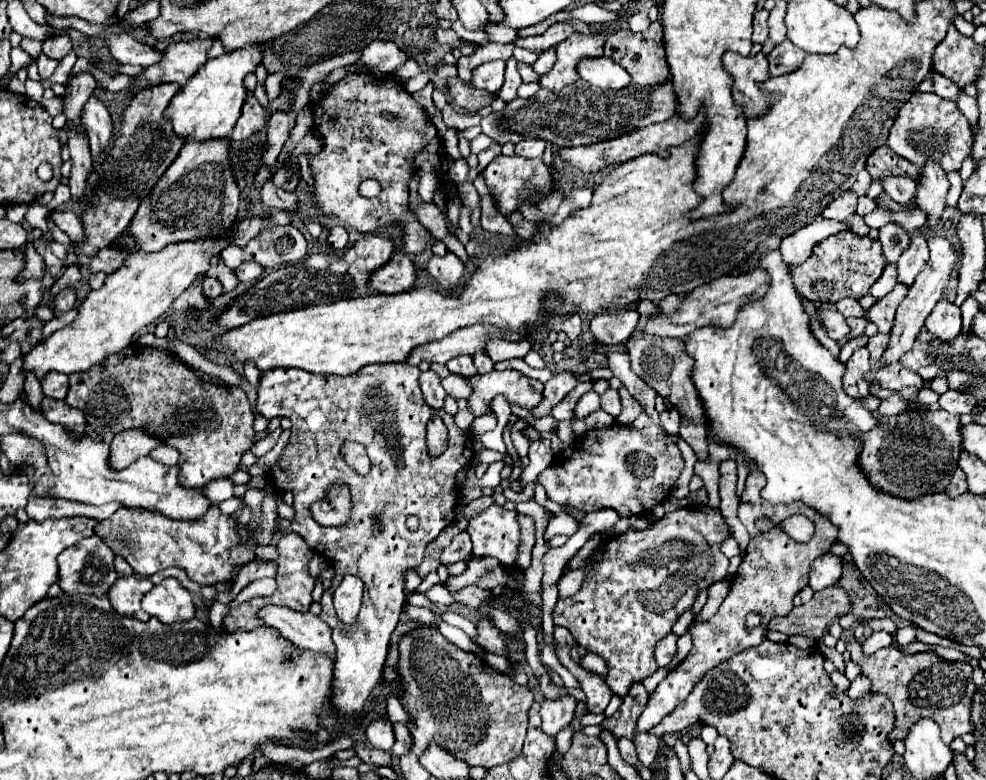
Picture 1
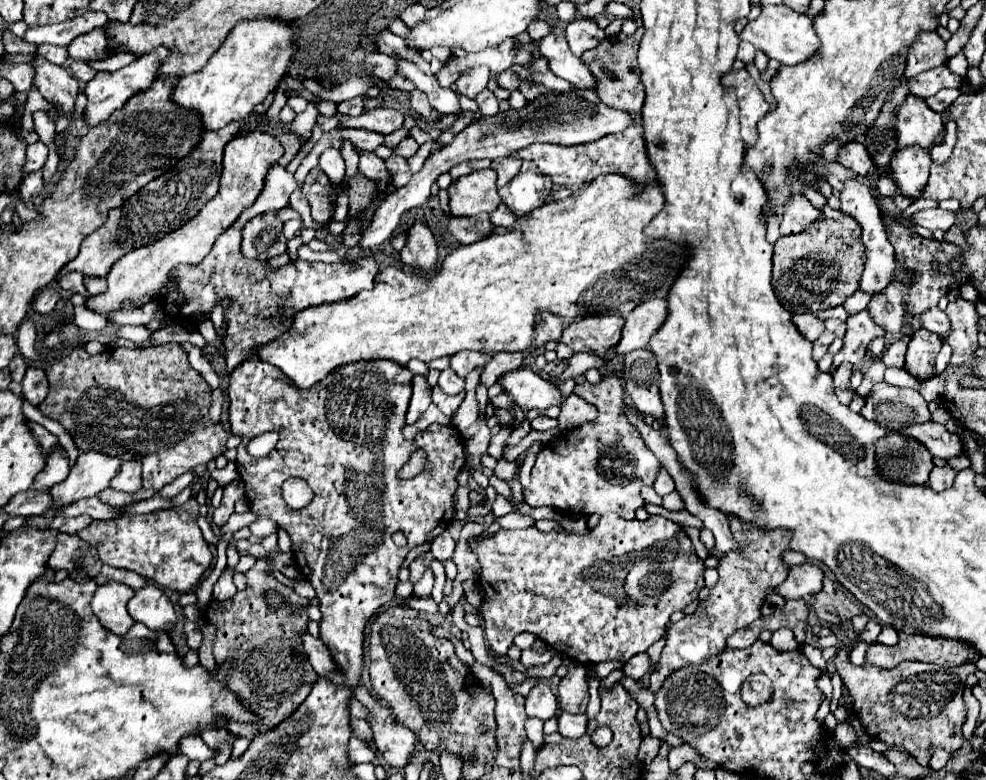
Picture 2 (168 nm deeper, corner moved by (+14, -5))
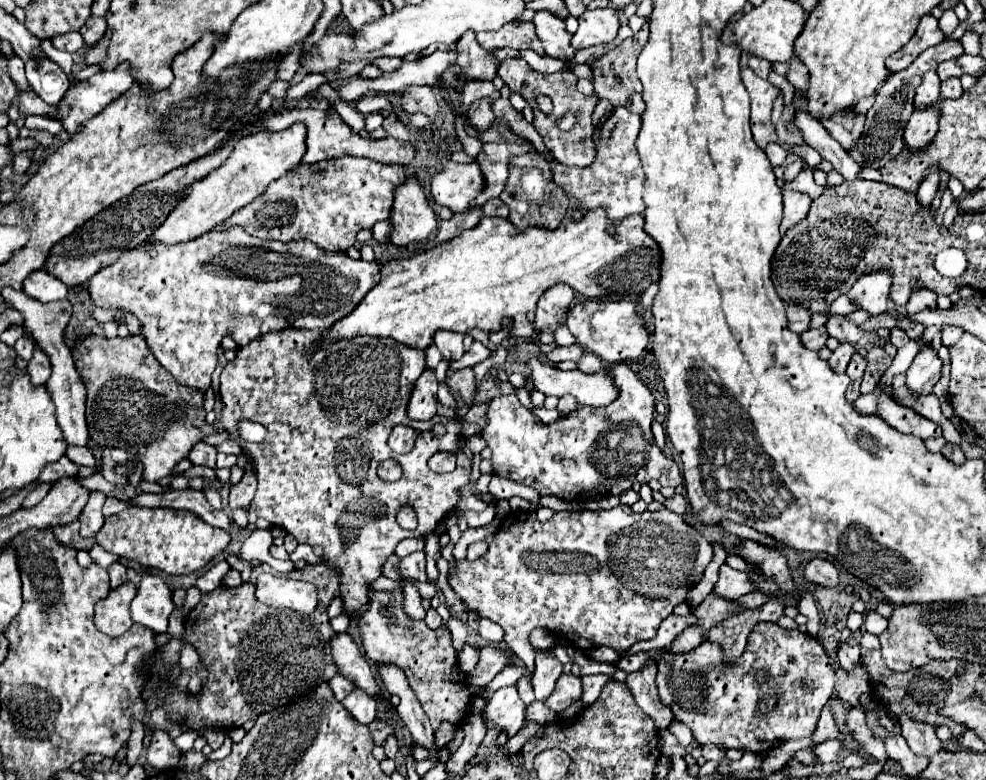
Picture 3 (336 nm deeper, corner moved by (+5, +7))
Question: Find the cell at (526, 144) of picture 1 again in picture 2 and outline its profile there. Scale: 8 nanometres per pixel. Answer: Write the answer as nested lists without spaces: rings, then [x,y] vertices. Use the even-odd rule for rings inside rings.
[[[511,157],[493,159],[491,169],[497,173],[497,187],[503,187],[505,183],[509,183],[509,179],[513,179],[513,175],[517,175],[519,167],[521,167],[519,159],[511,159]]]

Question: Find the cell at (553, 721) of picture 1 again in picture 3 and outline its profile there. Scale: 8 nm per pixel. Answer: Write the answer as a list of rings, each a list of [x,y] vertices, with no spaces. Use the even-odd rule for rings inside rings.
[[[538,651],[536,653],[536,673],[532,679],[532,687],[534,687],[538,701],[548,699],[548,695],[556,687],[556,681],[560,679],[560,675],[562,675],[562,663],[552,653],[546,655],[546,653]]]

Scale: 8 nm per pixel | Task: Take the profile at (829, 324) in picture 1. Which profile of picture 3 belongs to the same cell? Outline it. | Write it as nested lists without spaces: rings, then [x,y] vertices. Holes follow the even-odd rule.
[[[788,305],[788,327],[794,333],[804,333],[810,329],[812,313],[800,305]]]

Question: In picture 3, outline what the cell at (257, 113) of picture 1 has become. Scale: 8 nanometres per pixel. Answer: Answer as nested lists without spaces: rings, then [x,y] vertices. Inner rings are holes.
[[[296,123],[280,133],[264,131],[238,140],[228,159],[216,171],[206,175],[202,181],[196,181],[186,191],[184,201],[178,203],[176,211],[166,219],[166,223],[162,223],[158,231],[154,231],[148,243],[162,243],[162,245],[186,243],[216,229],[240,207],[262,195],[262,191],[266,191],[266,187],[272,181],[286,175],[292,165],[300,163],[306,151],[304,139],[306,139],[306,129],[302,127],[302,123]]]

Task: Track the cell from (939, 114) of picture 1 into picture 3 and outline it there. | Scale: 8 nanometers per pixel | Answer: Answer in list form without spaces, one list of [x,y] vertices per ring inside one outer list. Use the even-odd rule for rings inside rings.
[[[928,71],[922,77],[922,85],[916,89],[916,97],[914,97],[914,107],[918,111],[932,107],[934,103],[938,103],[940,99],[940,79],[936,75],[936,71]]]

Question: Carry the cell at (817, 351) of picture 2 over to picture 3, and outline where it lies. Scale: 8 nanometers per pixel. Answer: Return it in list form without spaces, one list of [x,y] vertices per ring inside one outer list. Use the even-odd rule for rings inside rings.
[[[818,327],[818,329],[810,329],[810,331],[802,333],[800,337],[802,337],[802,343],[804,343],[808,349],[818,351],[818,349],[822,349],[822,347],[826,345],[826,341],[828,341],[828,331],[826,331],[824,327]]]

